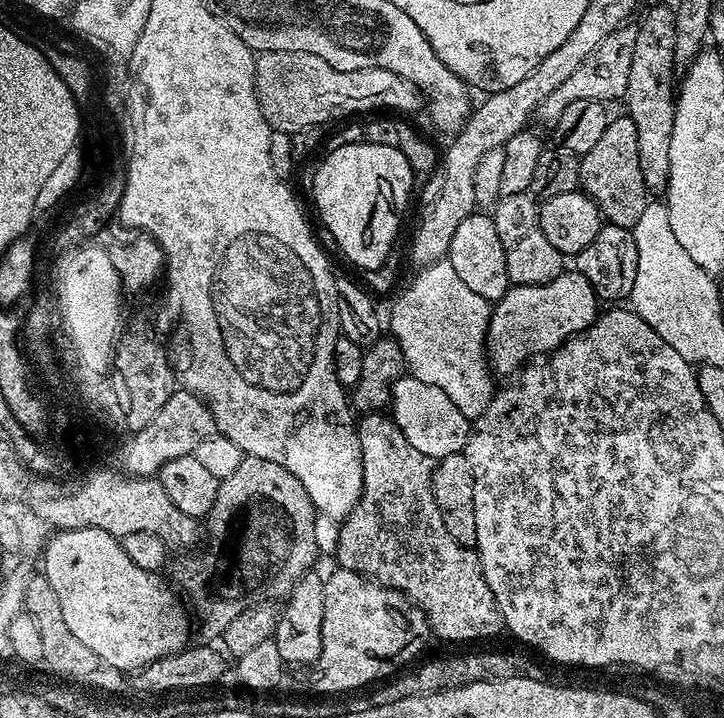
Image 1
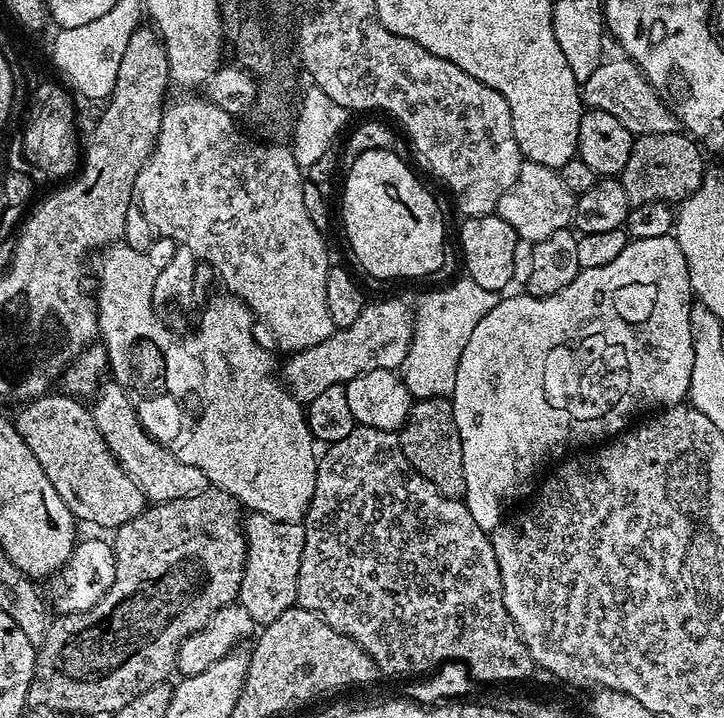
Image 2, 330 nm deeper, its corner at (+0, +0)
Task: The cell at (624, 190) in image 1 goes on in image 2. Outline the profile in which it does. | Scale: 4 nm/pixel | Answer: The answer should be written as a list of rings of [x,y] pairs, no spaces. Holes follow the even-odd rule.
[[[680,130],[670,134],[646,134],[635,137],[630,158],[618,177],[622,190],[626,190],[629,205],[656,201],[679,202],[686,199],[698,188],[705,174],[703,155],[705,156],[705,153],[701,145]]]

